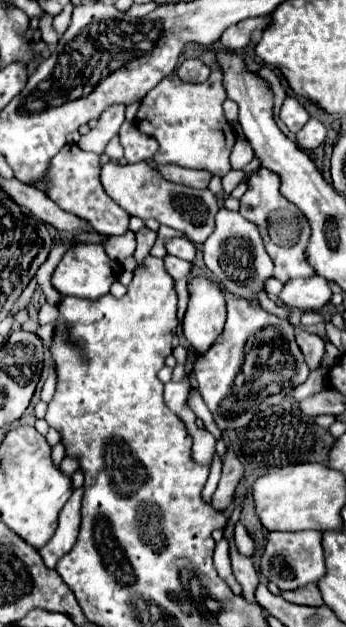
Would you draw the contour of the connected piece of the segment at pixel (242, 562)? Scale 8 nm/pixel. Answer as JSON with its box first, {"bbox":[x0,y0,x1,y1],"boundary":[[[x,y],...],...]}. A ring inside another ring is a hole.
{"bbox":[223,524,259,600],"boundary":[[[225,524],[223,528],[223,536],[229,540],[229,550],[231,550],[231,566],[233,566],[233,574],[235,578],[239,580],[239,584],[243,586],[243,596],[247,596],[247,600],[255,600],[255,584],[259,582],[257,578],[257,570],[251,562],[251,558],[239,554],[237,546],[235,546],[235,538],[233,538],[233,532],[235,532],[235,526],[233,524]]]}

